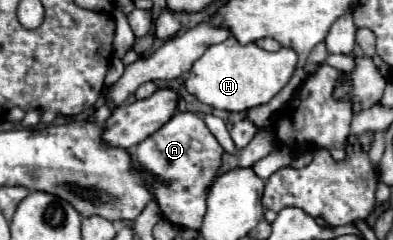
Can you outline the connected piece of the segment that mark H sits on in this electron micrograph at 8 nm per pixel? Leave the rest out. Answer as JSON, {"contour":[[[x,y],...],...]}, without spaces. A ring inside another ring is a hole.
{"contour":[[[230,37],[218,45],[208,47],[206,53],[192,65],[186,89],[214,109],[246,111],[250,107],[268,103],[290,81],[296,65],[298,55],[288,47],[270,53],[256,43],[242,45],[234,37]]]}

